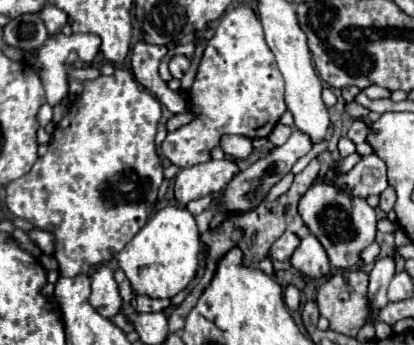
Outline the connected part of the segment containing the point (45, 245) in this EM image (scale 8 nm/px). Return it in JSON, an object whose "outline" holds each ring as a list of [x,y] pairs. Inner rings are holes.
{"outline":[[[33,229],[33,231],[29,231],[29,237],[35,241],[35,245],[45,255],[53,255],[55,253],[55,237],[53,237],[53,233],[43,231],[43,229]]]}

